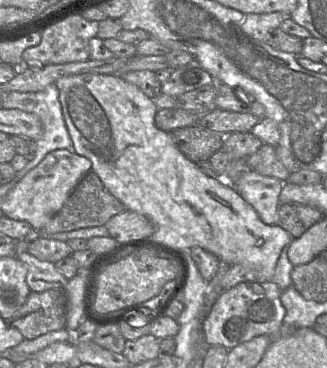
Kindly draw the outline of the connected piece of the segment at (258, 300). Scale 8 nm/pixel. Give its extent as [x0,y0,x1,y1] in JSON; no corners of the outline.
[203,281,286,350]

